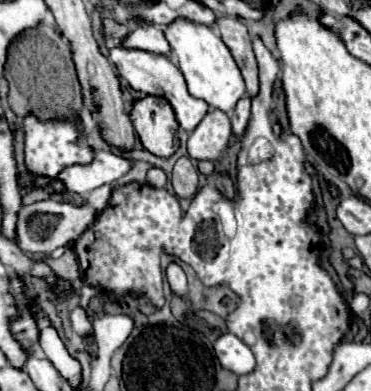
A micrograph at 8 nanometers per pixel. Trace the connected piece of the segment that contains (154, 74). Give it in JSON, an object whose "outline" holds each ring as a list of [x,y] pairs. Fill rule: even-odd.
{"outline":[[[103,18],[103,36],[105,36],[105,44],[107,44],[107,50],[109,50],[109,60],[115,64],[119,76],[129,82],[131,88],[139,90],[141,94],[151,94],[151,96],[163,96],[171,102],[175,114],[177,114],[177,120],[179,120],[179,126],[185,130],[185,132],[193,132],[199,122],[203,120],[203,116],[209,112],[209,104],[203,102],[203,100],[197,100],[193,98],[189,92],[187,92],[187,82],[181,74],[181,70],[165,56],[151,56],[151,52],[127,52],[125,48],[121,48],[121,40],[123,36],[129,32],[127,26],[115,22],[115,20],[109,20],[109,18]]]}

